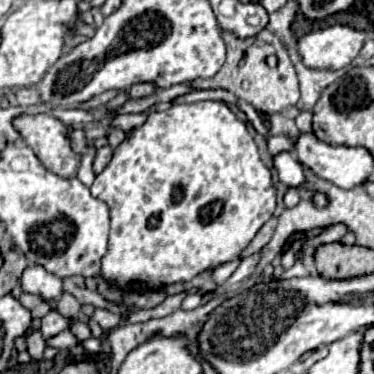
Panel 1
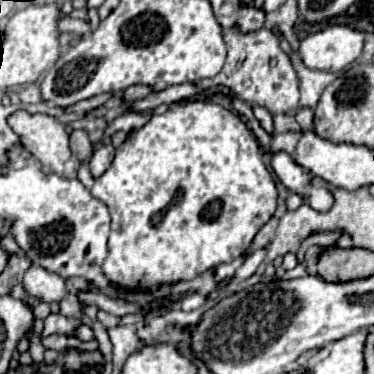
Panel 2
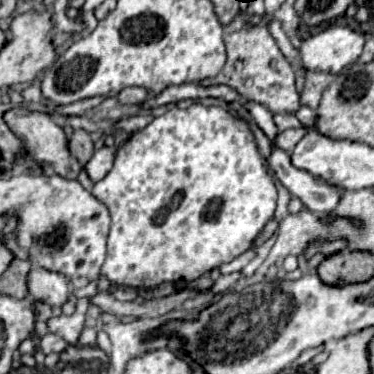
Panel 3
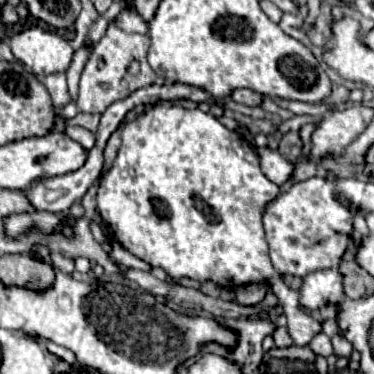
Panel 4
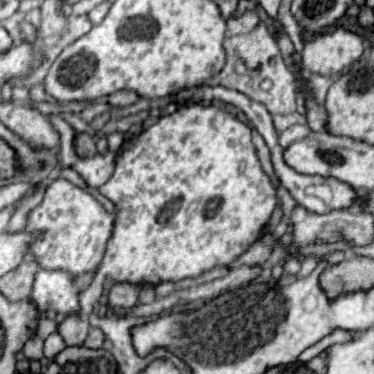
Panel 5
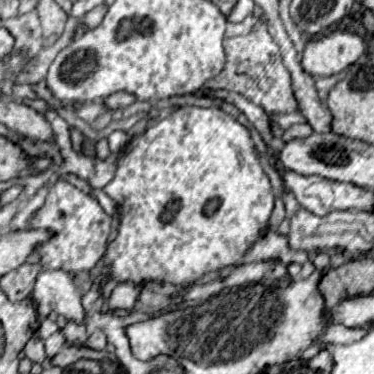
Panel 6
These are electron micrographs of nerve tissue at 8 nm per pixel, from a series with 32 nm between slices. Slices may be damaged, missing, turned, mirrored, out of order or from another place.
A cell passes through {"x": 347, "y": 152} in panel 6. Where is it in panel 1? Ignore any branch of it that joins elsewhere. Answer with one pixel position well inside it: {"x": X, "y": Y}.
{"x": 346, "y": 167}

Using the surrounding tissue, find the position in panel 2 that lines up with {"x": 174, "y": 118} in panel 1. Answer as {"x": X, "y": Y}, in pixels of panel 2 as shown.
{"x": 174, "y": 118}

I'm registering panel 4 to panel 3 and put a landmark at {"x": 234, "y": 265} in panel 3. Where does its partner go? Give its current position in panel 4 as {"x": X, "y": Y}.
{"x": 139, "y": 265}

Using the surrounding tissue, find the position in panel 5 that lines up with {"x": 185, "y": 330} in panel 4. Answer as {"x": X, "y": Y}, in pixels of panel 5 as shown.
{"x": 188, "y": 330}

